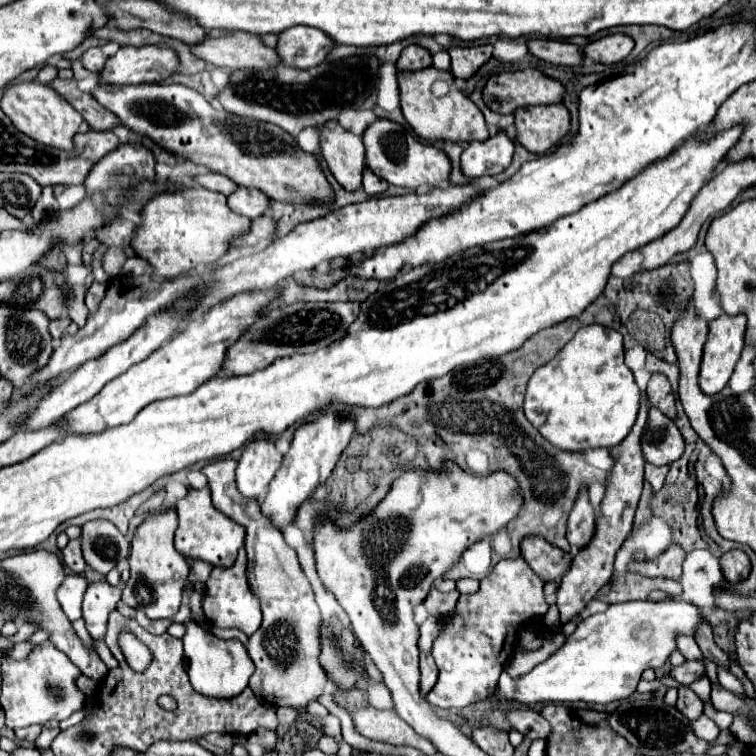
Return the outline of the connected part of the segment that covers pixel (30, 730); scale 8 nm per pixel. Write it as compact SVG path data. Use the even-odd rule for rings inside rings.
M30 725L30 727L22 727L22 729L16 729L14 735L22 741L22 743L34 743L36 737L40 735L44 725Z

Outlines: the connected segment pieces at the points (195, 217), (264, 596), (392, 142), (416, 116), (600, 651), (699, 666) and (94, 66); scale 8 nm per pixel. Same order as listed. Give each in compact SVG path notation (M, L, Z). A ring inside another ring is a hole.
M188 187L188 189L180 189L180 191L162 191L160 195L154 195L152 201L148 201L142 211L140 211L140 223L132 235L132 249L136 253L136 257L144 259L152 269L154 275L160 279L172 279L178 277L182 273L188 273L190 269L194 269L196 265L204 263L214 263L218 261L224 251L228 249L228 239L236 237L236 235L244 235L244 231L248 229L250 219L236 215L234 211L228 209L226 205L226 197L202 187Z
M220 459L220 461L208 463L202 469L202 473L208 477L208 487L212 491L214 507L246 529L246 553L248 553L248 573L246 575L248 575L252 593L260 601L260 609L262 609L262 617L264 617L262 627L250 637L248 647L246 647L250 659L256 665L256 671L250 677L250 689L256 691L256 697L266 707L272 707L272 705L274 707L280 707L280 705L282 707L302 707L302 705L308 705L310 701L318 699L318 695L322 695L322 691L328 683L328 675L324 673L324 669L318 663L318 653L320 653L320 635L318 633L320 633L322 617L320 617L318 605L314 601L314 591L298 563L296 551L292 547L288 547L288 543L284 541L278 527L262 513L260 503L256 499L246 499L244 495L240 495L236 481L234 481L236 463L238 461L234 461L234 459Z
M376 119L370 123L362 135L366 147L366 167L380 179L386 179L396 187L416 189L420 185L438 187L450 175L450 159L436 147L424 145L408 133L408 129L390 119Z
M434 67L422 69L422 71L402 71L398 73L398 85L400 85L400 101L402 101L402 113L408 125L414 129L414 133L422 139L442 139L442 141L486 141L488 139L488 127L484 121L484 115L480 109L456 89L454 77L448 71L438 71ZM444 79L450 83L450 93L444 97L434 97L430 87L434 81Z
M680 599L610 605L604 613L594 613L580 621L570 639L528 675L514 681L503 671L498 681L498 697L514 699L524 705L562 701L610 703L626 699L636 691L640 675L646 669L662 667L670 653L676 651L676 637L694 637L702 621L704 617L698 607Z
M686 661L684 665L672 669L672 677L682 685L690 685L704 675L706 675L706 669L704 669L702 661Z
M92 47L92 49L88 49L84 55L82 55L82 65L84 65L84 69L88 69L88 71L100 71L102 67L104 67L104 63L106 63L106 55L100 51L100 47Z

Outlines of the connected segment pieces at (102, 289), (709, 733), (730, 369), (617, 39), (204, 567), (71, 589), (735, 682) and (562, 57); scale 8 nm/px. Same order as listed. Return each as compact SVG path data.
M94 281L94 283L88 287L88 291L86 291L86 307L88 307L90 313L96 313L100 301L104 299L104 293L106 293L106 285L104 285L104 283L96 283L96 281Z
M698 717L698 719L690 721L690 729L692 729L692 733L696 737L700 737L700 739L704 739L708 743L716 741L716 737L720 733L720 729L716 727L716 723L712 719L708 719L708 717Z
M720 315L710 321L710 333L704 345L698 377L700 389L706 395L720 393L734 373L734 365L744 349L744 327L744 315Z
M616 33L584 45L582 55L592 59L594 63L610 65L610 63L622 61L632 51L632 47L634 47L632 39L628 39L624 33Z
M196 559L194 565L192 565L192 569L190 569L190 579L192 581L206 581L210 577L210 571L212 571L210 563Z
M71 574L64 579L64 583L56 591L58 603L70 621L82 617L82 597L86 593L87 585L83 574Z
M718 669L718 681L720 681L720 685L724 687L724 689L728 689L730 693L734 693L736 697L746 697L746 691L744 691L744 685L742 685L742 681L736 677L736 675L732 675L730 671L720 671Z
M528 39L528 51L552 65L566 65L576 67L582 63L580 47L568 43L568 41L556 41L556 39Z

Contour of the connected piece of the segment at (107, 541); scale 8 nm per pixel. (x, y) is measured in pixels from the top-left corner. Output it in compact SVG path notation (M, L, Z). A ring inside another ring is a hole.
M90 521L82 525L82 555L90 569L106 575L116 561L128 557L128 541L110 521Z

